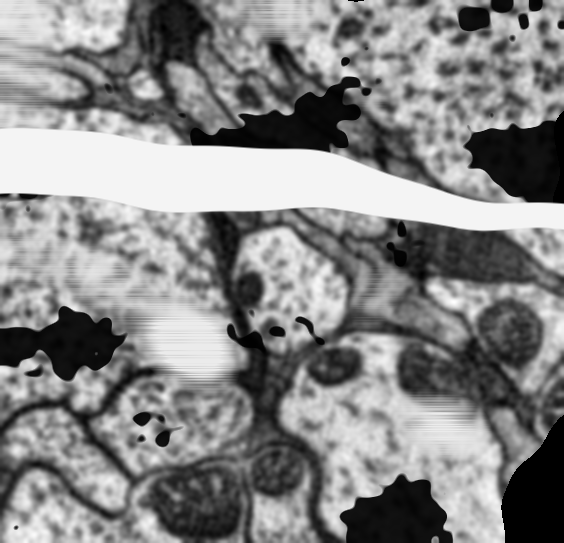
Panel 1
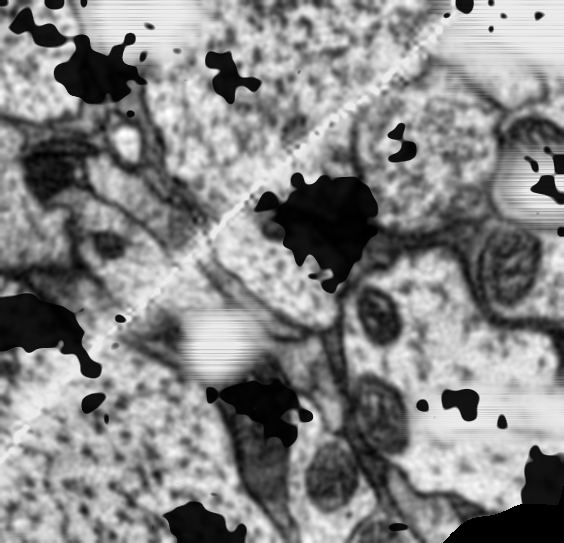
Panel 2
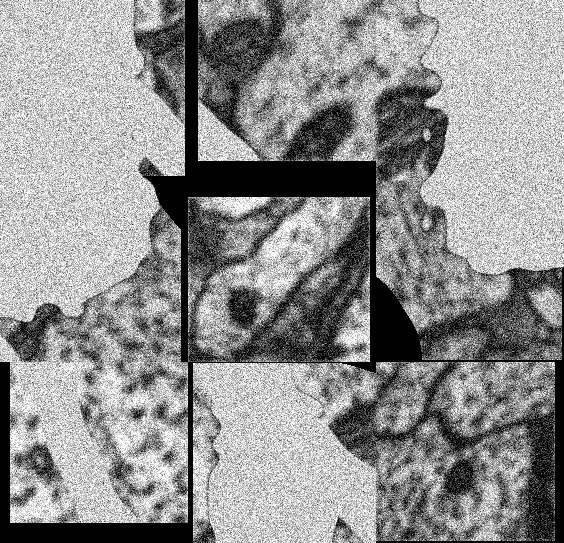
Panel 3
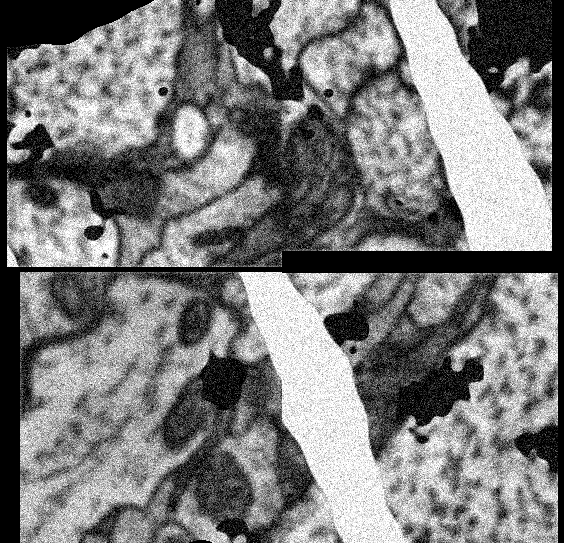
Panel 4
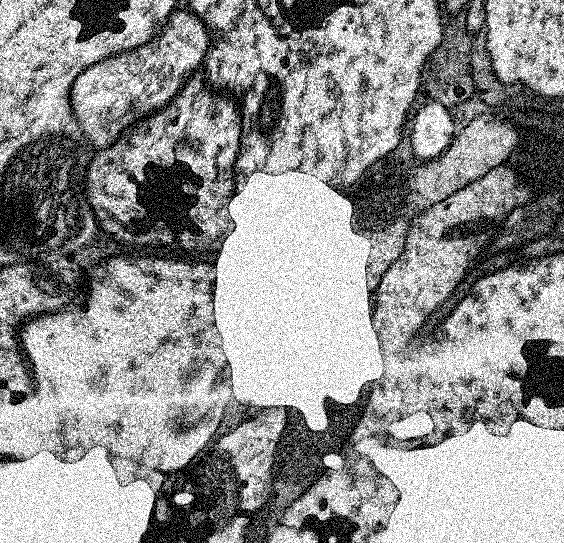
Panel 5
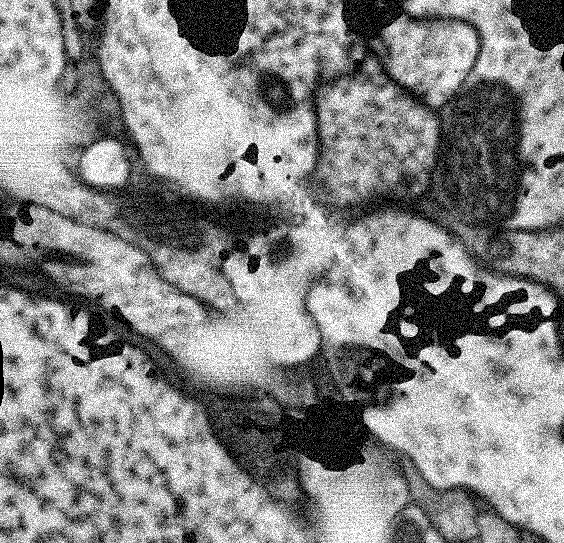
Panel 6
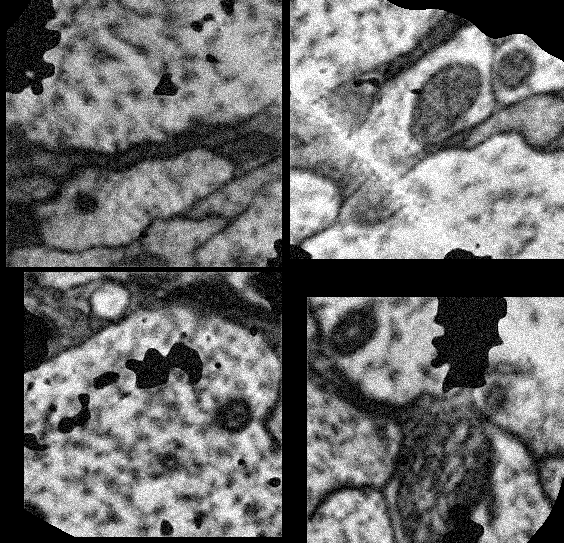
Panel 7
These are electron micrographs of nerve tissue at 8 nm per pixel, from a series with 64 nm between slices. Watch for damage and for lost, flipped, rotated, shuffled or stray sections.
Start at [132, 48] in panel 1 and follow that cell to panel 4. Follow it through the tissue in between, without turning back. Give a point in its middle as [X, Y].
[230, 93]

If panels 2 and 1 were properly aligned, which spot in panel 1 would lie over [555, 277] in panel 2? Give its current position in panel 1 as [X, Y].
[279, 516]

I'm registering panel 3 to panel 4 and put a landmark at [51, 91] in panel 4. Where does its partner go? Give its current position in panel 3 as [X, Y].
[453, 531]

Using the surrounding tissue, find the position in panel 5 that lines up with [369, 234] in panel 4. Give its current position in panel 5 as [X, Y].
[120, 262]

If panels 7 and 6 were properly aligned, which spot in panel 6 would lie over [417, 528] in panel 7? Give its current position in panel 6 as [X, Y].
[483, 95]

